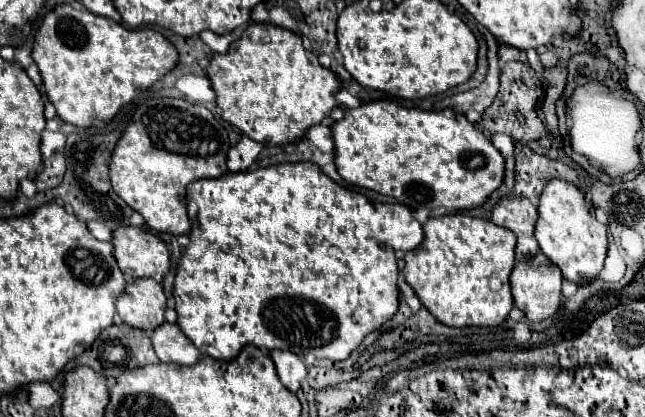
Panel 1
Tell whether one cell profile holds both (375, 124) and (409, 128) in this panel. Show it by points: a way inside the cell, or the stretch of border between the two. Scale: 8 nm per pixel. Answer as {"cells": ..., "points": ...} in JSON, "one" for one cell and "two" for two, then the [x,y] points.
{"cells":"one","points":[[390,131]]}

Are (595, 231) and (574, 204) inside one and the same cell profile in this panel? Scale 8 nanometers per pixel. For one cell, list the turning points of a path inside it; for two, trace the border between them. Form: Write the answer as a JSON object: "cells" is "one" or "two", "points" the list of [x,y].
{"cells":"one","points":[[585,218]]}

